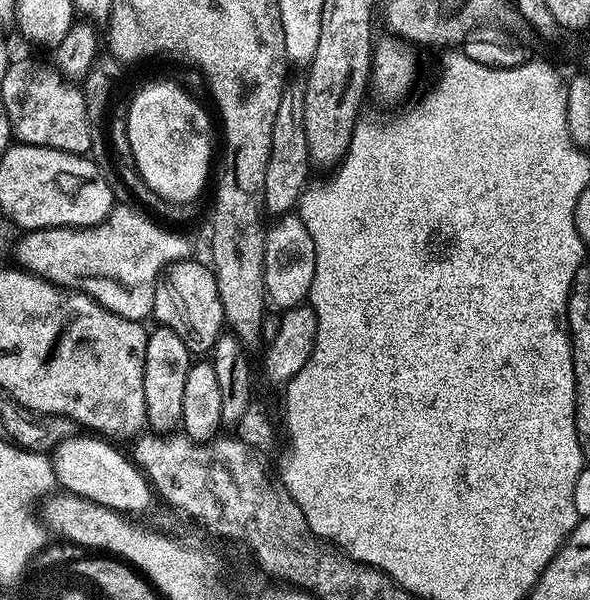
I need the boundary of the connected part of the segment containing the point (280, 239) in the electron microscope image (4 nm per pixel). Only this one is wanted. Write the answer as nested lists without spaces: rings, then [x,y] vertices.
[[[297,213],[278,216],[275,224],[265,231],[265,261],[263,262],[263,290],[275,309],[298,307],[311,294],[313,273],[317,269],[317,253],[305,221]]]

